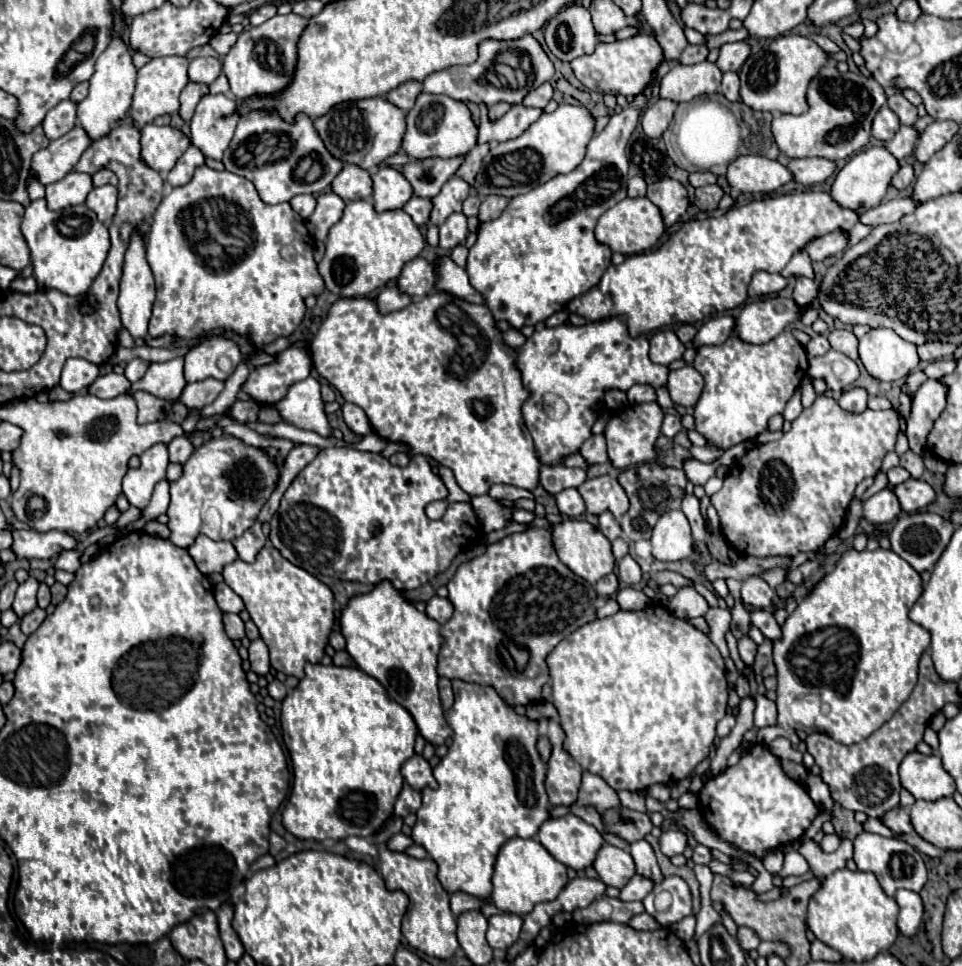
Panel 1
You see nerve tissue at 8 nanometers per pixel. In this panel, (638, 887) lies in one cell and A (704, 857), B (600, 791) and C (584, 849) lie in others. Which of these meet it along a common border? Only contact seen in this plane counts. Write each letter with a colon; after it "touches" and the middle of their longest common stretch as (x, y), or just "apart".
A: apart
B: apart
C: apart

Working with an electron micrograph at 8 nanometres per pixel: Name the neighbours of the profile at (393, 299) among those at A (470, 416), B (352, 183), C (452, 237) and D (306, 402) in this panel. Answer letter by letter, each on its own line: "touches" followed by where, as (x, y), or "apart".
A: touches (390, 312)
B: apart
C: apart
D: apart

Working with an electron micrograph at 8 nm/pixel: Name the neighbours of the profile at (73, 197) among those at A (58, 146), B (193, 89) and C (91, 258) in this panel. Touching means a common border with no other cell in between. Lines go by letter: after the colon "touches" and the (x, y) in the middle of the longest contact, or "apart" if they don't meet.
A: touches (59, 179)
B: apart
C: touches (60, 208)

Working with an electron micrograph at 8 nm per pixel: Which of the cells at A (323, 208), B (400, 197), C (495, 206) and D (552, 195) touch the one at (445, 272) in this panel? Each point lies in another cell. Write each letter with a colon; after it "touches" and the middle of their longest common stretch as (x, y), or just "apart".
A: apart
B: apart
C: apart
D: touches (474, 286)

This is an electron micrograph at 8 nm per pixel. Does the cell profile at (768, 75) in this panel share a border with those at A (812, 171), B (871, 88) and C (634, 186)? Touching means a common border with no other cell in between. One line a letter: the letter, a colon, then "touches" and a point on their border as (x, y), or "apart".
A: apart
B: touches (806, 93)
C: apart

